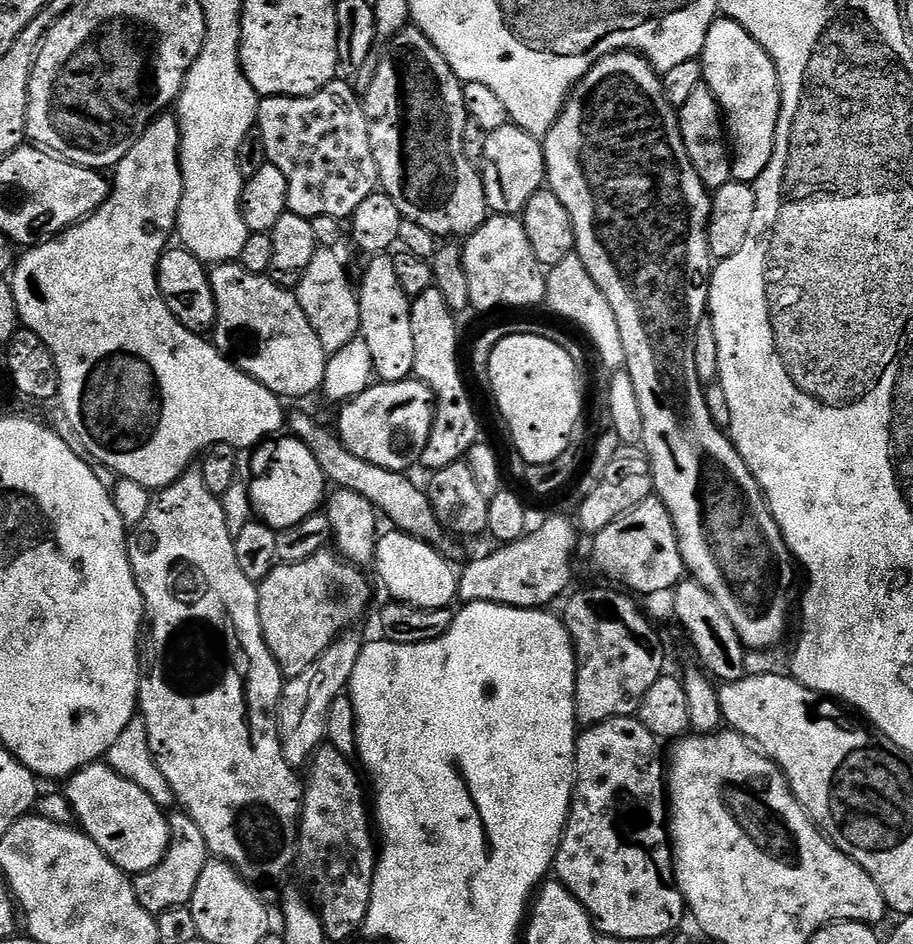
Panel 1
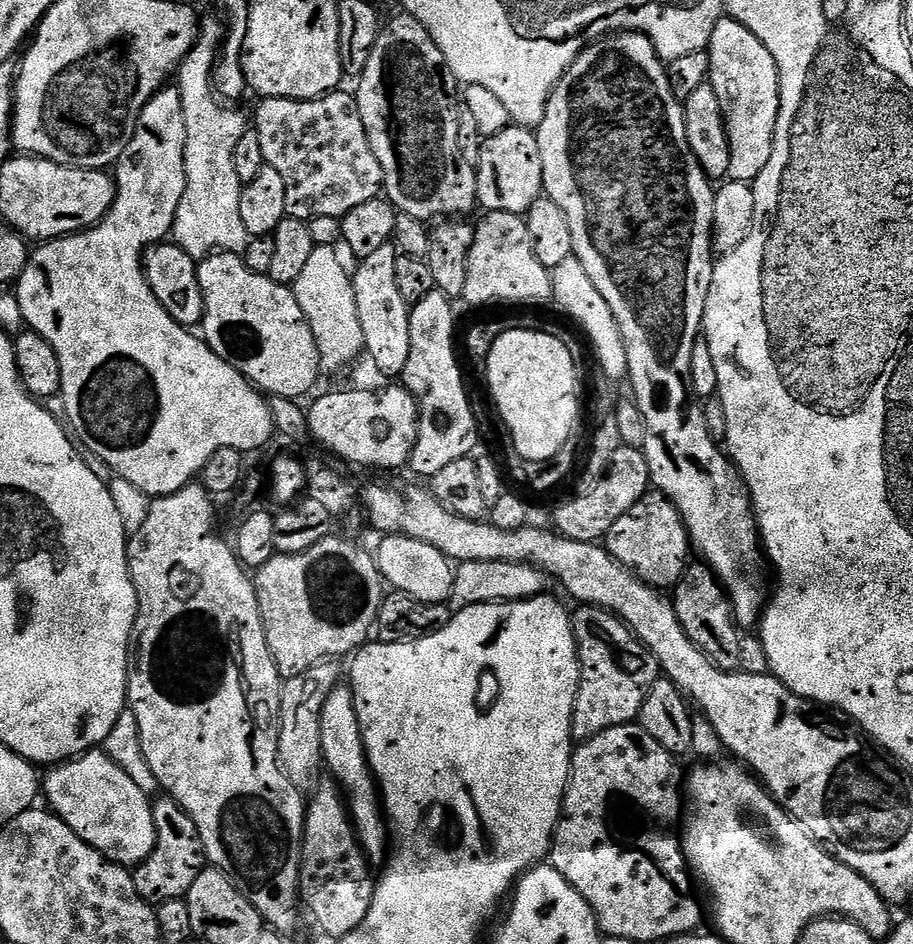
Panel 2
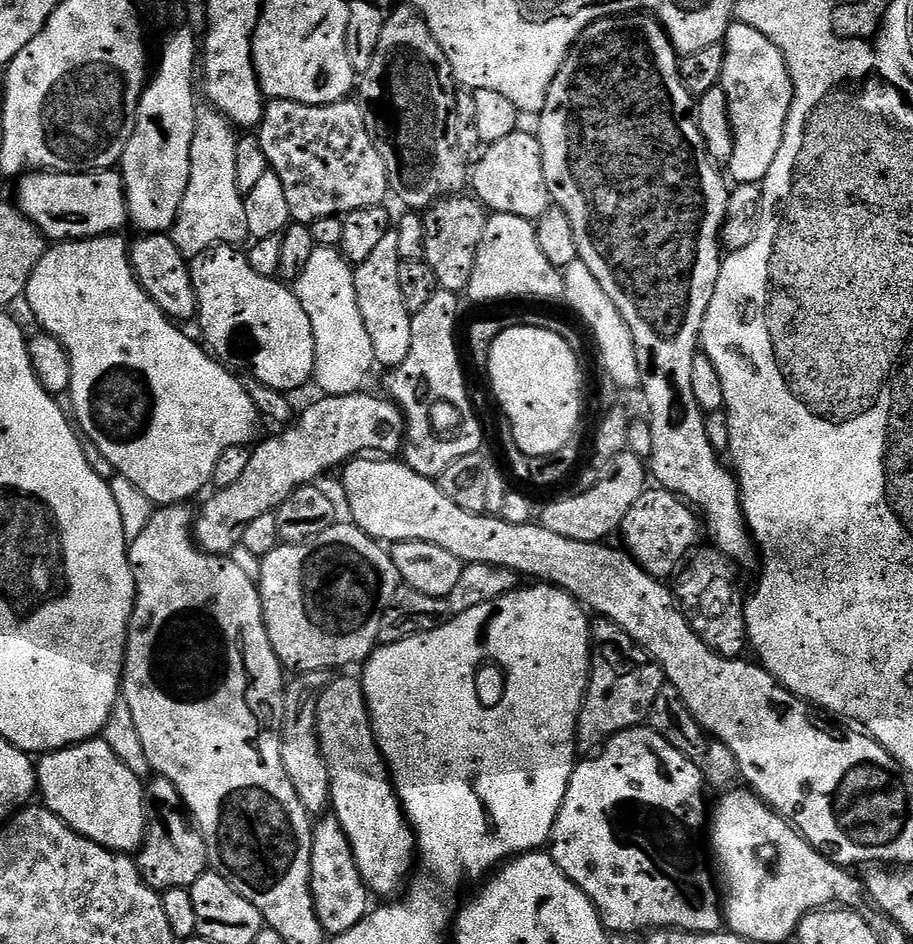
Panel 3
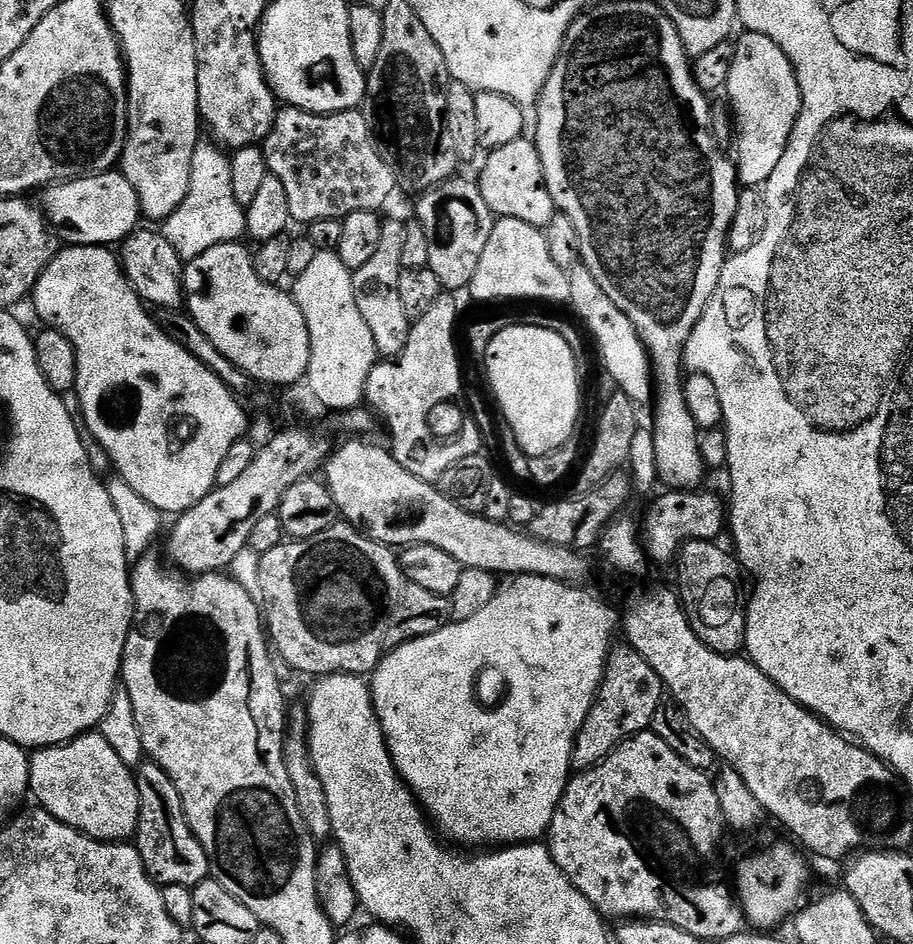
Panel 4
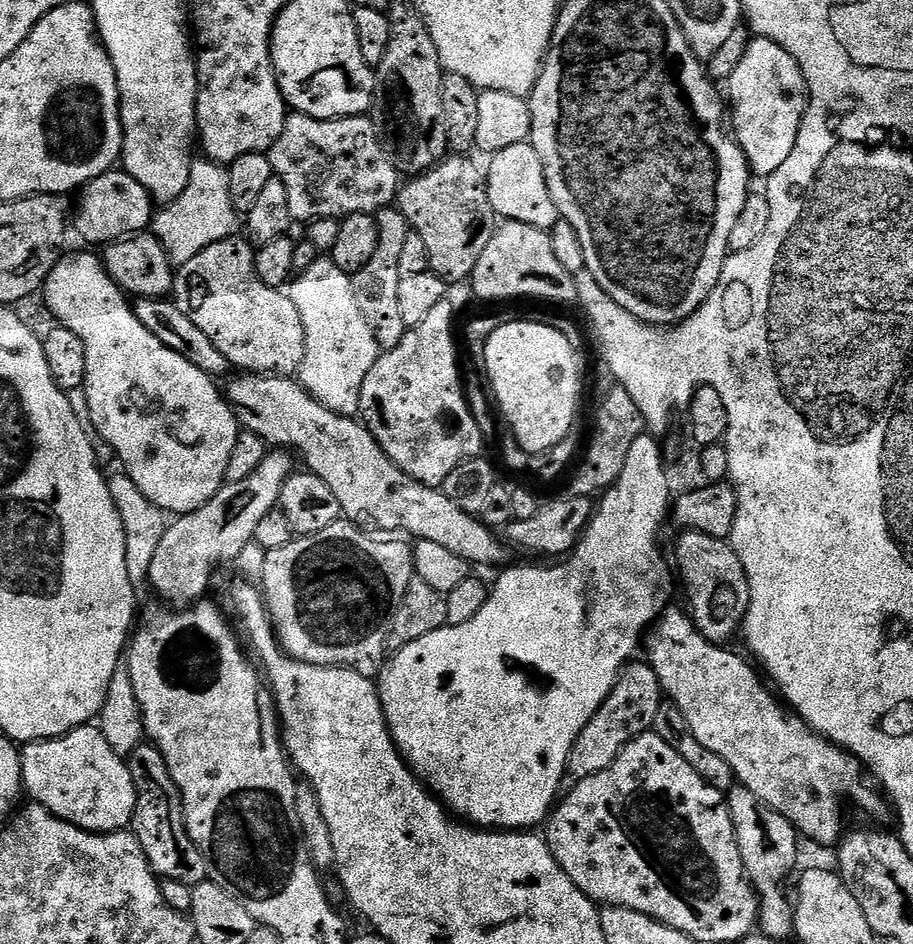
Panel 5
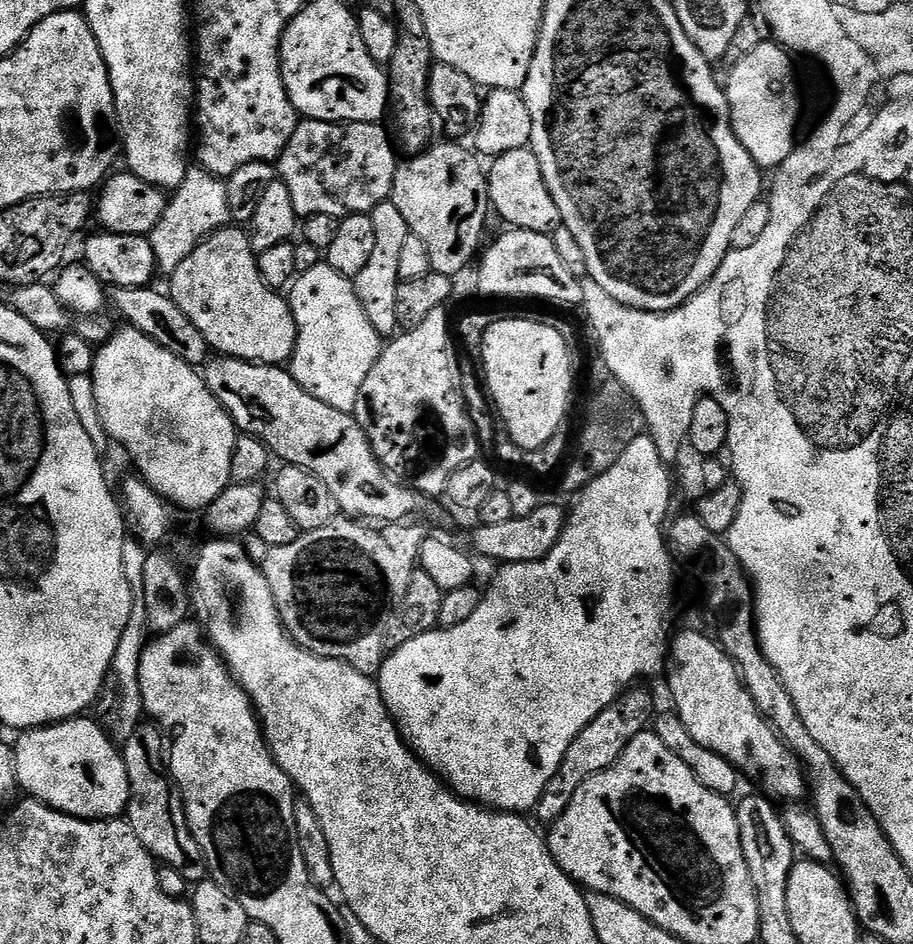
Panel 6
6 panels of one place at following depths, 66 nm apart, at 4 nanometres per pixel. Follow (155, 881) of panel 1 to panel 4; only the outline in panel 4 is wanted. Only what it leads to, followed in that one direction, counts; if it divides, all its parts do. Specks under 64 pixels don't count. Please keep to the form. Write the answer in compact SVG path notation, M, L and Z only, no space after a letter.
M151 762L141 764L135 769L134 775L140 795L140 813L134 843L146 866L148 877L161 886L173 884L195 888L209 879L208 859L206 850L202 850L198 838L192 833L186 810L182 806L182 798L178 794L178 786L170 782L162 766Z

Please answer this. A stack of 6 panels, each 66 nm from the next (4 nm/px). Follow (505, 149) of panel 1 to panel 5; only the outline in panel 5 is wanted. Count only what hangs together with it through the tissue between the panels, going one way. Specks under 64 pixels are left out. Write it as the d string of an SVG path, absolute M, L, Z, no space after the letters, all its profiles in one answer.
M530 142L518 146L506 146L506 150L495 153L486 164L488 197L493 213L501 221L522 222L538 230L548 232L562 218L554 198L550 198L550 186L546 186L546 174L542 170L542 158Z

